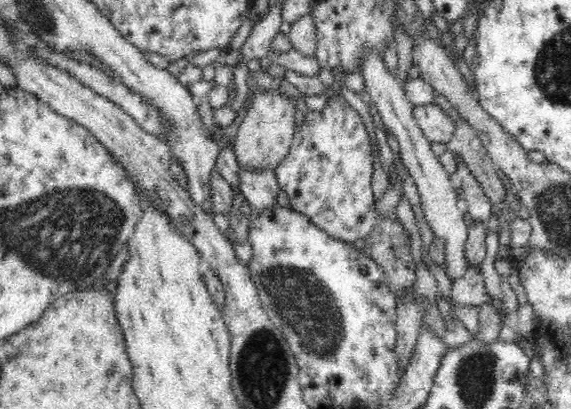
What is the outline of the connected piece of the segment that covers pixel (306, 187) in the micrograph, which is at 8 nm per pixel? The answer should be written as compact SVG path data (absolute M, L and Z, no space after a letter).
M335 89L335 94L329 98L328 105L325 106L322 110L307 110L305 113L305 121L302 126L296 126L296 132L293 138L293 142L291 142L291 148L289 148L289 152L287 156L281 161L281 164L274 168L276 172L276 179L278 180L278 185L280 189L285 191L289 196L292 207L299 211L299 213L303 213L305 217L309 217L309 220L313 221L313 224L317 225L319 229L324 230L329 236L335 237L337 240L352 242L355 243L357 240L364 239L371 234L373 227L376 225L376 220L378 214L376 212L376 202L374 201L373 190L371 186L371 175L373 174L373 153L371 150L371 142L369 139L369 133L363 119L351 107L348 102L338 94L339 89Z

